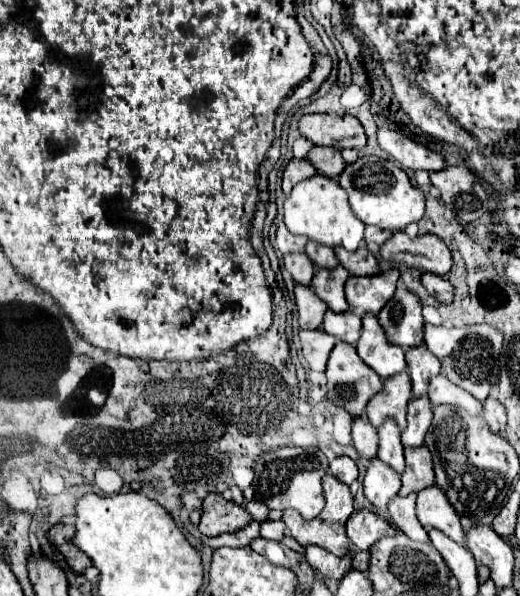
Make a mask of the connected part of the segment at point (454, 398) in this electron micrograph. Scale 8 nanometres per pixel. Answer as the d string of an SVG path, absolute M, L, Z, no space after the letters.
M441 373L429 381L429 399L433 405L441 405L441 403L459 405L471 411L471 415L481 415L481 403L471 393L457 387Z

